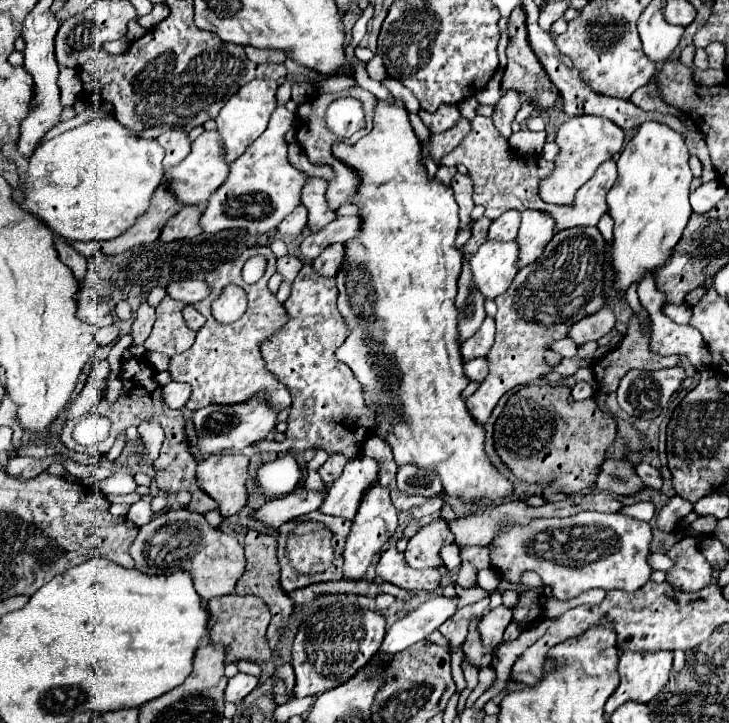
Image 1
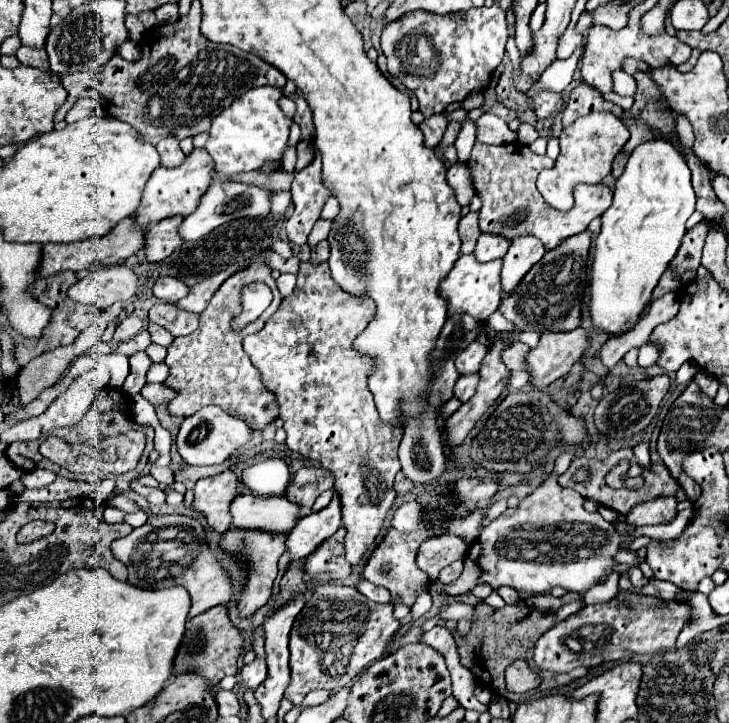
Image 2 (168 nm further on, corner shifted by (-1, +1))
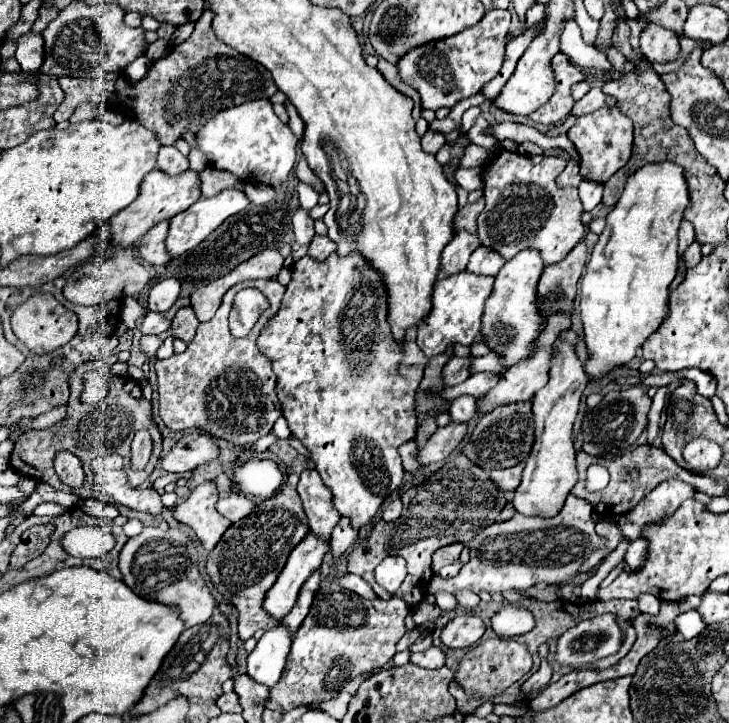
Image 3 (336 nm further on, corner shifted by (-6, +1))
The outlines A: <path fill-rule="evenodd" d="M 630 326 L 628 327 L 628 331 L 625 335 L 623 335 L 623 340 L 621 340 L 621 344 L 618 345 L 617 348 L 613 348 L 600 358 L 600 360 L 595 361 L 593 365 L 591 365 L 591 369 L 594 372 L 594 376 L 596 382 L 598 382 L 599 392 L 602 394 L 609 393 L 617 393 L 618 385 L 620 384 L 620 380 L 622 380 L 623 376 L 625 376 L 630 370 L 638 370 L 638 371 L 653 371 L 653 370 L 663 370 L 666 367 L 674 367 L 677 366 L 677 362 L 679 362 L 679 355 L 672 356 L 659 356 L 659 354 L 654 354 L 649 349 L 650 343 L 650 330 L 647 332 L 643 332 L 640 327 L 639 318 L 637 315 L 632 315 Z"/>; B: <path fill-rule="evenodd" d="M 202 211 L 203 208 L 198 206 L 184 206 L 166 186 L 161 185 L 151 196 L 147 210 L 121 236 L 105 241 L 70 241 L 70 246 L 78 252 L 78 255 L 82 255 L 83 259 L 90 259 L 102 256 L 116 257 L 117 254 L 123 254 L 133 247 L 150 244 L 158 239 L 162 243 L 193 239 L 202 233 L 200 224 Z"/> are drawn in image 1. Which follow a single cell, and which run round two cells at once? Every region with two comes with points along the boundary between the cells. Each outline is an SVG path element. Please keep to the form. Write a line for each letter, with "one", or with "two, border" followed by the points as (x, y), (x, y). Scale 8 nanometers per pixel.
A: one
B: two, border (182, 204), (181, 208), (161, 228), (159, 238)

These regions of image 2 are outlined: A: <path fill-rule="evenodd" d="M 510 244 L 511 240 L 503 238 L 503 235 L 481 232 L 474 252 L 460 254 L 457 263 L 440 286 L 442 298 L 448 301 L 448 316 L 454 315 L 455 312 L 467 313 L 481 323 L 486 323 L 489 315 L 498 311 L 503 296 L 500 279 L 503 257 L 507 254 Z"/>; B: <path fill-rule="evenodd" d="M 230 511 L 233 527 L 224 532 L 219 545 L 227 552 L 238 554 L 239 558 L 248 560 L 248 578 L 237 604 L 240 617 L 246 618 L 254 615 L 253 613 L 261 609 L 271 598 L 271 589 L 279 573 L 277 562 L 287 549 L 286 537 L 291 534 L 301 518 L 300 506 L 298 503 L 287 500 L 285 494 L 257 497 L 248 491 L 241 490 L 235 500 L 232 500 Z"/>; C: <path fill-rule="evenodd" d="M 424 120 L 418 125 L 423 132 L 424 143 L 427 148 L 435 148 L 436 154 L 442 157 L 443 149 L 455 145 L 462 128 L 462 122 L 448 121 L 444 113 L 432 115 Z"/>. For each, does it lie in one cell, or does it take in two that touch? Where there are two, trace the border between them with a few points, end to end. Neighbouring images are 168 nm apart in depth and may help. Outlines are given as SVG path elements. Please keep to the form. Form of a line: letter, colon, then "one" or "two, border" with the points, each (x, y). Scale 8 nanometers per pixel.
A: two, border (474, 252), (474, 256), (482, 262), (490, 261), (497, 257), (502, 258)
B: two, border (233, 527), (263, 530), (285, 538)
C: two, border (448, 121), (441, 138), (433, 147)

